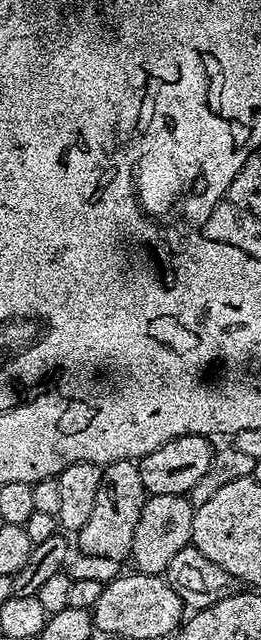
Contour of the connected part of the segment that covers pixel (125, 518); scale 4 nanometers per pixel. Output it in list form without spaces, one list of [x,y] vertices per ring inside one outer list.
[[[125,460],[124,462],[112,462],[105,465],[102,469],[100,486],[96,490],[96,503],[92,514],[88,518],[88,523],[76,533],[77,551],[84,556],[92,554],[95,558],[112,558],[119,562],[125,561],[132,550],[132,538],[136,535],[136,522],[140,522],[140,510],[144,510],[147,495],[142,481],[141,467],[135,461]]]

